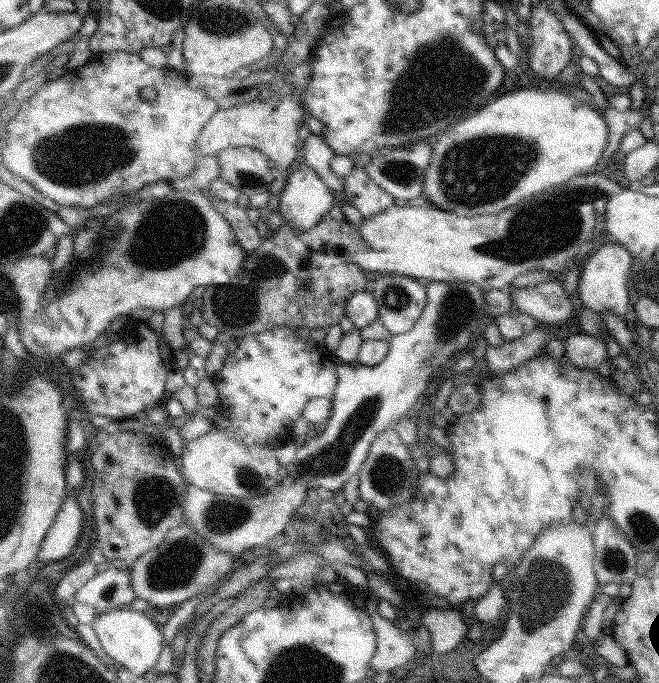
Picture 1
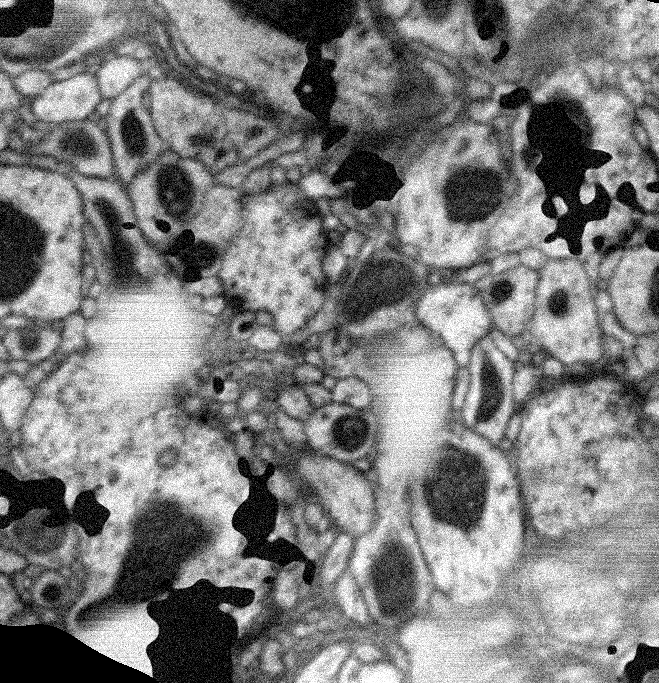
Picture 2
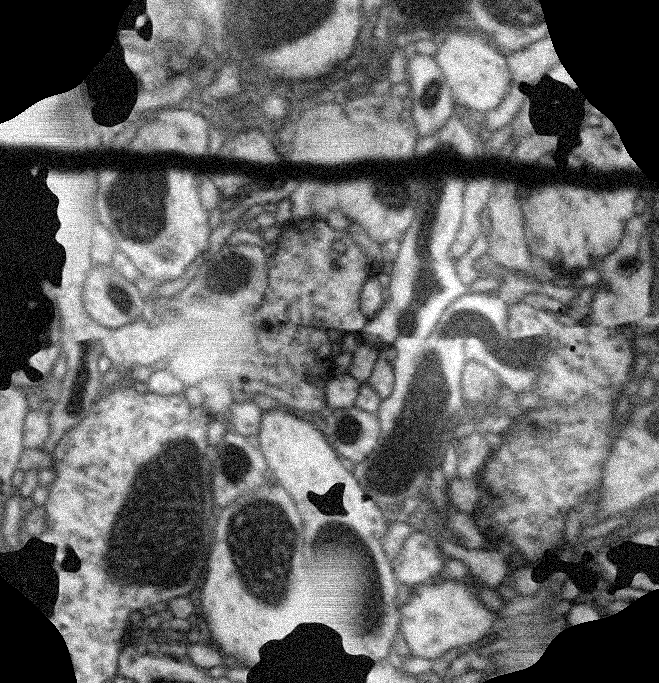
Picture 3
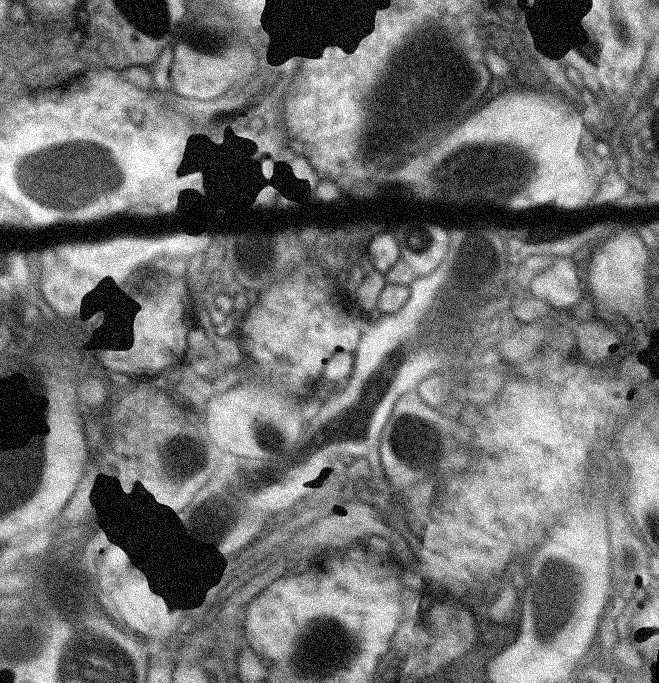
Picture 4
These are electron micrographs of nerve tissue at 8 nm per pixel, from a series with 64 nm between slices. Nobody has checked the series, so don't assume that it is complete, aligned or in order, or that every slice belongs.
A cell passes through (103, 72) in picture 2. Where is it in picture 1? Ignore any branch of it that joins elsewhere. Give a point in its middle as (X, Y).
(111, 588)

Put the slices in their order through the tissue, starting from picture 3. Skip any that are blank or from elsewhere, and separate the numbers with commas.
3, 4, 1, 2

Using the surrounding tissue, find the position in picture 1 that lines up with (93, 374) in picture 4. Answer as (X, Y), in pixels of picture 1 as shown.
(72, 417)

